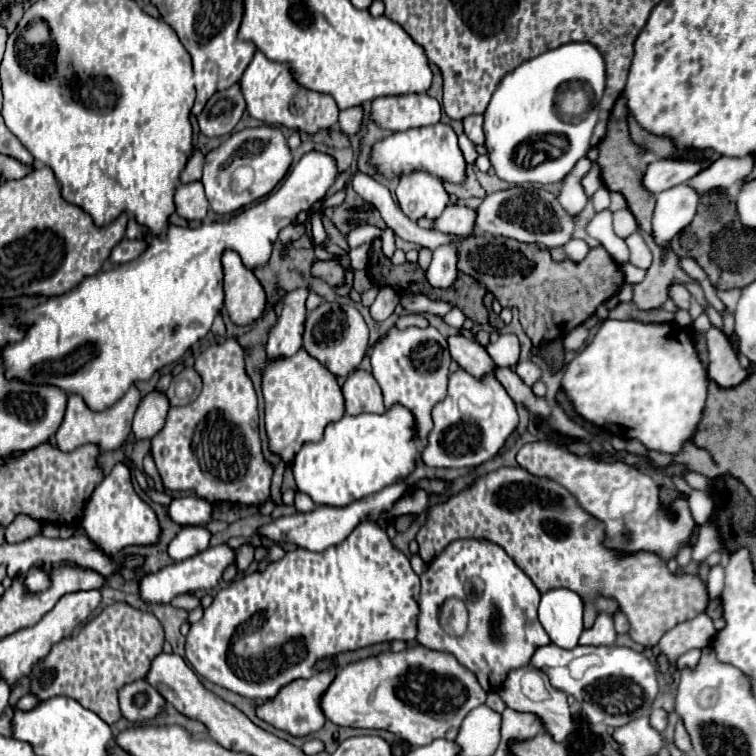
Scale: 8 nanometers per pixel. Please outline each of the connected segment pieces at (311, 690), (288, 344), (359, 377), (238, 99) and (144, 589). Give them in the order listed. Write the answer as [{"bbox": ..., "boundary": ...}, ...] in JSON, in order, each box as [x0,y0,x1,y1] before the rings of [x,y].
[{"bbox":[256,670,334,738],"boundary":[[[322,670],[306,680],[298,678],[296,682],[290,682],[288,686],[284,686],[284,690],[280,690],[280,694],[276,694],[276,698],[270,698],[266,702],[256,704],[258,718],[268,722],[270,726],[274,726],[278,730],[288,732],[290,736],[296,736],[296,738],[310,736],[310,734],[318,732],[326,722],[326,718],[320,710],[320,696],[330,686],[332,678],[334,678],[334,670]]]},{"bbox":[266,288,310,358],"boundary":[[[296,288],[286,294],[282,314],[278,316],[276,324],[270,328],[266,352],[268,358],[280,358],[280,356],[292,356],[302,348],[302,336],[304,336],[304,322],[308,316],[306,300],[308,300],[310,288]]]},{"bbox":[342,368,386,416],"boundary":[[[362,368],[354,370],[346,378],[342,386],[342,396],[344,396],[346,414],[352,414],[352,416],[362,412],[382,414],[386,410],[382,404],[382,392],[376,378]]]},{"bbox":[198,84,246,136],"boundary":[[[234,84],[222,92],[216,92],[202,114],[198,116],[200,132],[206,136],[224,136],[234,130],[246,112],[246,102],[240,90],[240,84]]]},{"bbox":[138,544,234,604],"boundary":[[[226,544],[208,548],[188,560],[164,566],[154,574],[146,574],[138,584],[138,596],[140,596],[140,600],[144,600],[148,604],[170,604],[180,594],[188,594],[188,592],[196,592],[196,590],[210,590],[220,582],[224,568],[232,562],[234,562],[234,552]]]}]

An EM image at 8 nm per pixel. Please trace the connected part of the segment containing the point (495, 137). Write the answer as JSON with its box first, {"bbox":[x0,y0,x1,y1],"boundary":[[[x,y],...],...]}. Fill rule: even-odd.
{"bbox":[484,42,606,184],"boundary":[[[570,42],[560,48],[548,50],[532,60],[526,60],[516,70],[506,74],[498,84],[486,112],[484,134],[488,158],[496,170],[496,176],[510,184],[550,184],[560,182],[574,164],[590,150],[592,130],[596,126],[596,108],[576,124],[562,122],[554,108],[556,90],[560,84],[580,80],[588,82],[594,96],[602,96],[606,86],[606,64],[588,42]]]}

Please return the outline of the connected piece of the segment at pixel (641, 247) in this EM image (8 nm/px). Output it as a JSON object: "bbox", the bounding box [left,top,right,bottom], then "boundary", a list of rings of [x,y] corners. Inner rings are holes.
{"bbox":[626,232,652,270],"boundary":[[[636,232],[632,236],[626,238],[626,244],[630,248],[630,262],[636,266],[636,268],[642,268],[642,270],[648,270],[650,264],[652,264],[652,254],[644,242],[644,238]]]}

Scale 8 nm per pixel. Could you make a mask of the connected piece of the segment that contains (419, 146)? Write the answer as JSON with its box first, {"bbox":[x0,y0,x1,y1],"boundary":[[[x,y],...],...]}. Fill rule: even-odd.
{"bbox":[372,124,466,182],"boundary":[[[434,124],[434,126],[424,126],[424,128],[410,128],[406,132],[396,132],[380,142],[374,144],[372,150],[372,164],[378,166],[380,174],[392,178],[400,174],[408,174],[410,170],[424,170],[432,176],[444,178],[448,182],[462,182],[464,180],[464,168],[466,160],[458,148],[456,134],[450,126],[446,124]]]}

